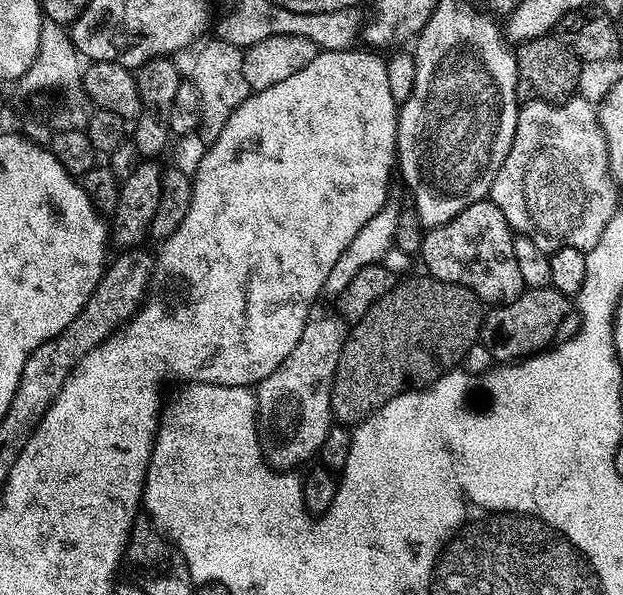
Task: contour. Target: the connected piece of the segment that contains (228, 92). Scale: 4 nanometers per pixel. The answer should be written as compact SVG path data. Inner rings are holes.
M225 40L201 46L197 47L198 55L194 58L192 81L196 84L196 92L200 92L200 133L209 144L218 139L220 132L224 132L230 117L246 103L252 91L248 80L244 80L243 47Z

